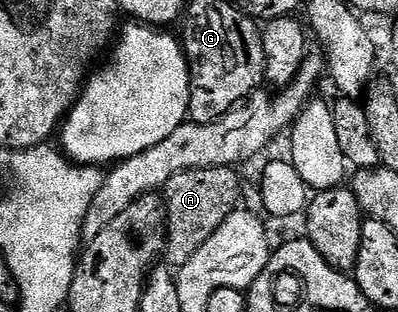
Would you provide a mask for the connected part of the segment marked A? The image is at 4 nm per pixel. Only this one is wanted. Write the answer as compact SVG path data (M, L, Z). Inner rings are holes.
M233 168L189 169L170 180L164 190L166 207L166 247L164 261L181 267L212 239L214 232L239 208L238 177Z

